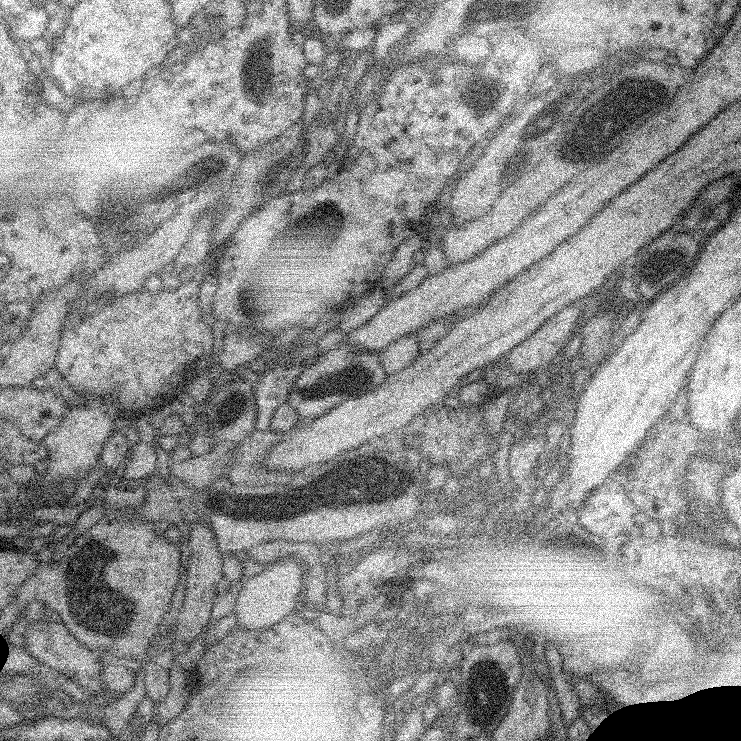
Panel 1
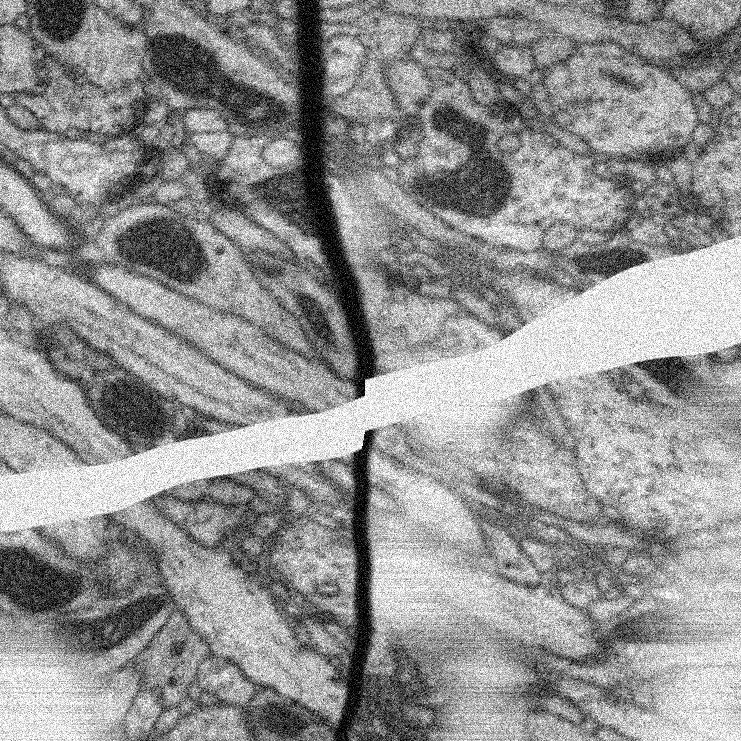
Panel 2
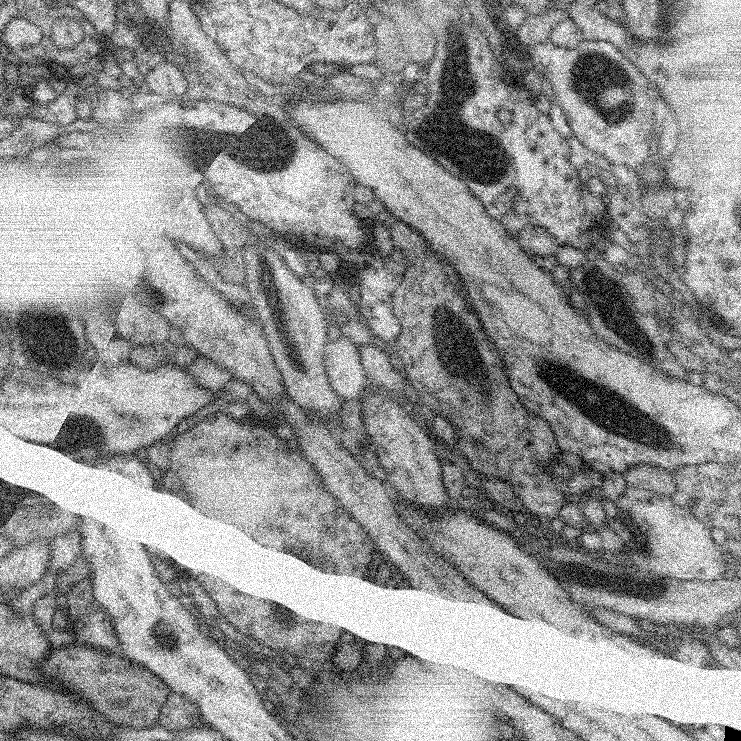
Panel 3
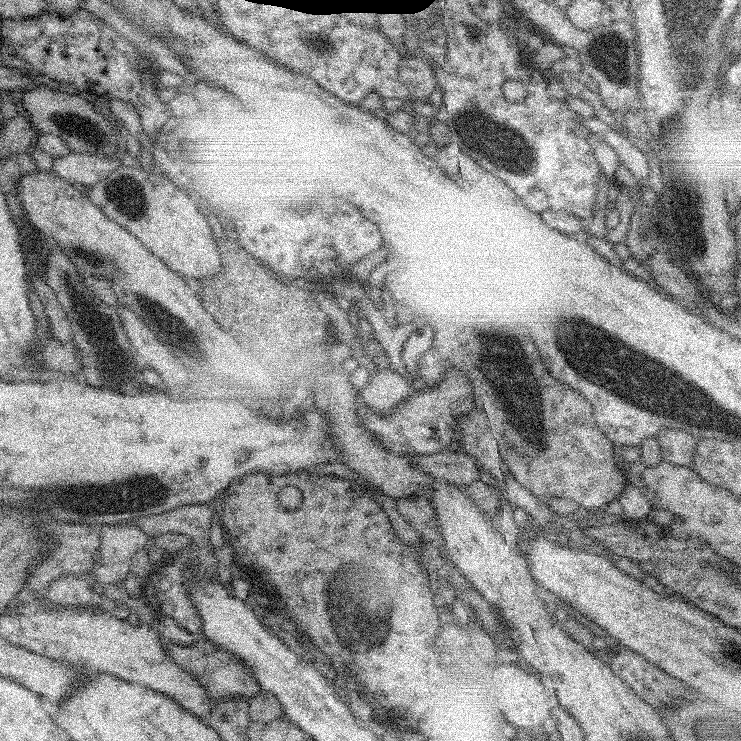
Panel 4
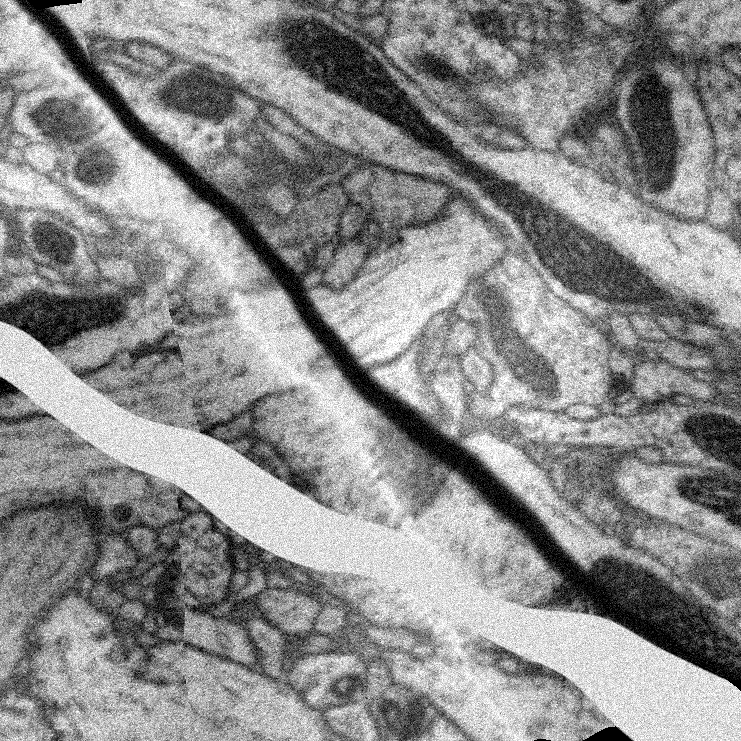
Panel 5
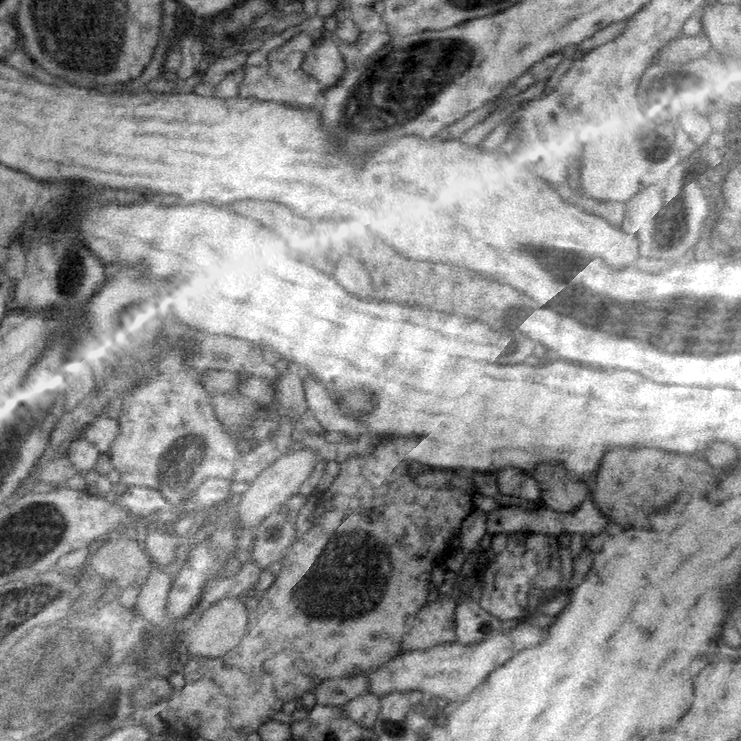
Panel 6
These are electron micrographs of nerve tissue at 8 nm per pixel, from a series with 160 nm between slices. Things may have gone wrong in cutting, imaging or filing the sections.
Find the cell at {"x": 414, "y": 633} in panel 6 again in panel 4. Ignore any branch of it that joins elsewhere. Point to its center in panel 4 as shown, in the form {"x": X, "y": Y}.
{"x": 225, "y": 678}

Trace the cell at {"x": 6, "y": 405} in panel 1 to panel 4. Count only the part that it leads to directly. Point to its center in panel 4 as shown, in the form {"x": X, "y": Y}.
{"x": 678, "y": 448}

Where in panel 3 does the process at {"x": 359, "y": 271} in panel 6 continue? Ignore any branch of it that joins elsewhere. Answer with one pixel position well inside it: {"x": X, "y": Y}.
{"x": 342, "y": 358}

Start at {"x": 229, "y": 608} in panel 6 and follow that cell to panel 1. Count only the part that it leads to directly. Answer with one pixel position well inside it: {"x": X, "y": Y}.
{"x": 268, "y": 598}

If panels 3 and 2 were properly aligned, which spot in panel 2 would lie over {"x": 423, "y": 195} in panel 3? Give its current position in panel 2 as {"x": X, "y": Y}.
{"x": 424, "y": 239}

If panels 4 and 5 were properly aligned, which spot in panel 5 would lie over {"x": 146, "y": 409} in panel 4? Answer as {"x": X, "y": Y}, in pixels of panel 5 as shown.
{"x": 161, "y": 380}

